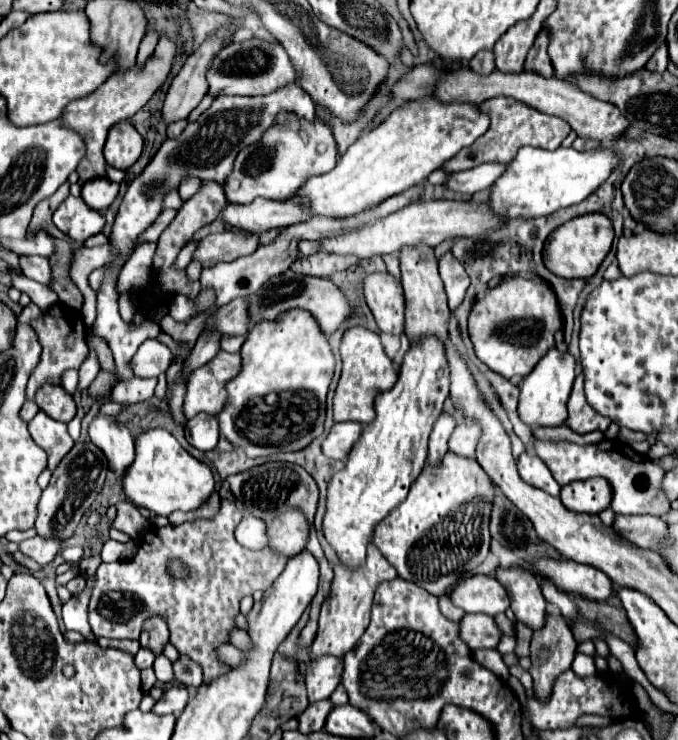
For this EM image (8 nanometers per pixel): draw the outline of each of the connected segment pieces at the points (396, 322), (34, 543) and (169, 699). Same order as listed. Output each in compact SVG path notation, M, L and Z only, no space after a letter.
M369 274L365 278L365 298L381 332L403 334L405 294L401 282L391 274Z
M35 536L35 538L23 540L23 542L19 544L19 550L21 550L25 556L33 558L37 564L45 566L49 564L61 550L61 540L57 540L57 538L37 538L37 536Z
M169 686L163 692L163 698L153 706L155 714L173 714L175 710L183 710L189 700L189 692L185 686Z

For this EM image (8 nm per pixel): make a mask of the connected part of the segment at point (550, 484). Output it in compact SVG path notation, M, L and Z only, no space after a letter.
M523 452L517 460L517 470L519 470L519 476L527 484L545 490L551 496L559 496L561 486L555 482L555 478L553 478L551 470L545 466L545 462L541 462L541 458L537 458L535 454Z

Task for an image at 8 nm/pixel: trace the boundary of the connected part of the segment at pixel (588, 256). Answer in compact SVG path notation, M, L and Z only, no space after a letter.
M593 212L577 216L561 224L545 242L545 264L553 274L563 278L589 278L597 272L603 258L609 254L613 244L613 224L605 214Z

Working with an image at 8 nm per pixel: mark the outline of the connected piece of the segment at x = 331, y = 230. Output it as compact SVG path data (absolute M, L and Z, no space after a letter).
M419 186L413 190L405 190L405 194L397 194L393 198L387 198L385 202L381 202L381 206L377 206L377 210L373 210L373 214L361 214L361 218L349 218L349 222L329 222L329 218L311 218L309 222L299 222L289 226L275 242L267 244L267 246L259 246L257 252L245 256L245 258L237 258L229 264L223 266L213 266L213 270L203 270L201 272L201 288L213 288L215 290L215 304L213 308L219 308L223 304L229 304L235 298L245 298L245 294L253 294L253 290L259 290L263 286L265 280L269 280L273 274L281 274L281 270L289 270L291 262L285 262L285 254L289 254L289 250L297 248L297 242L301 238L305 240L317 240L321 238L321 234L337 234L337 230L349 230L349 226L361 226L361 222L373 222L373 218L383 218L385 214L391 214L411 202L417 200L417 190L421 190Z

